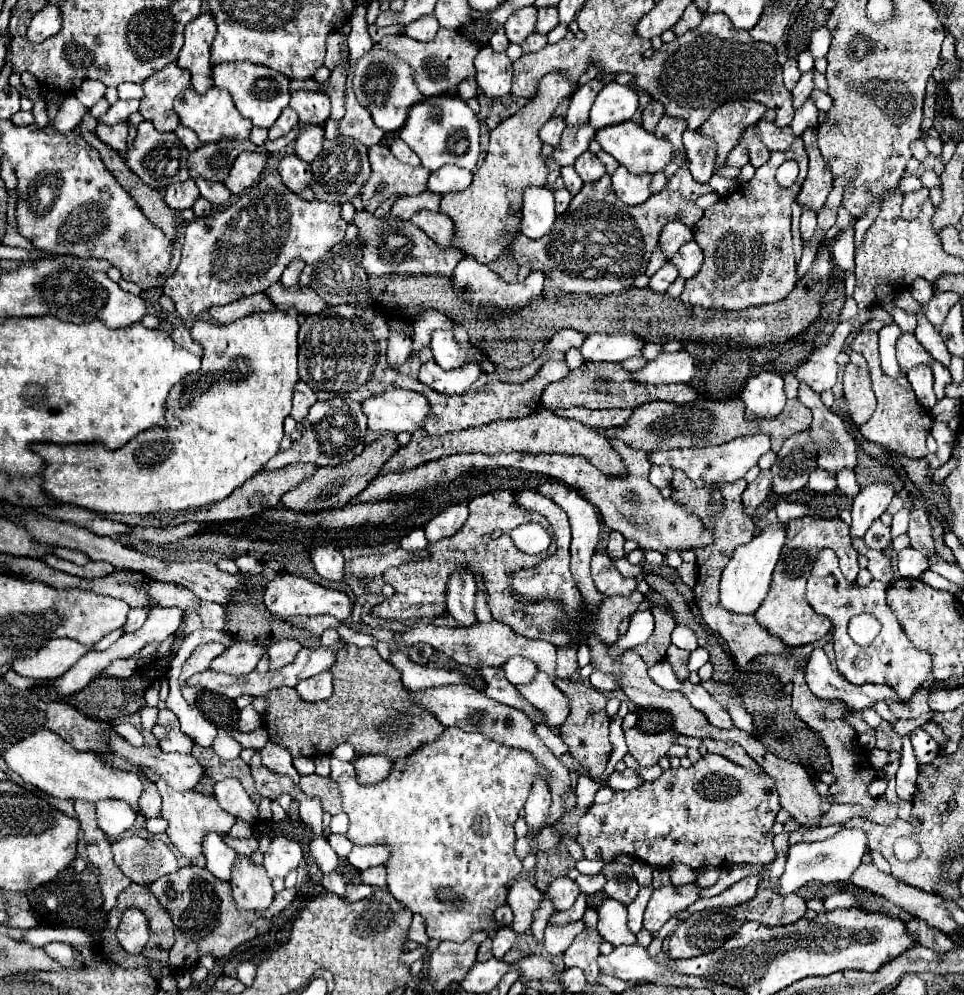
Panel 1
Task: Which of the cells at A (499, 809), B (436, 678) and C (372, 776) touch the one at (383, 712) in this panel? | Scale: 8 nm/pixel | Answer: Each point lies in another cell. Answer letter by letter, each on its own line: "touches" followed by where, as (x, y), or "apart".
A: touches (421, 745)
B: touches (399, 673)
C: touches (380, 755)

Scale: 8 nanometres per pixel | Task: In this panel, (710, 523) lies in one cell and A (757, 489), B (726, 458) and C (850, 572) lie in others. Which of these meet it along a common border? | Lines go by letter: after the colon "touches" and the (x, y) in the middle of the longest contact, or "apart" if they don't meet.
A: touches (741, 496)
B: touches (704, 485)
C: touches (770, 632)

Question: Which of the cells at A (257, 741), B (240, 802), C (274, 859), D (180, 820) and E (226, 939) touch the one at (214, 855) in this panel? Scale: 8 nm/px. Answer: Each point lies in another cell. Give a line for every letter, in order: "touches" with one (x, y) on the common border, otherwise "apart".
A: apart
B: apart
C: apart
D: touches (204, 838)
E: touches (215, 875)

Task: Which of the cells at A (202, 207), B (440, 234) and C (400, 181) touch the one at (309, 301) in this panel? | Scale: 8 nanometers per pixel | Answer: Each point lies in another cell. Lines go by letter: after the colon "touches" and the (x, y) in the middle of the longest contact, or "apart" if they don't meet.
A: apart
B: apart
C: apart

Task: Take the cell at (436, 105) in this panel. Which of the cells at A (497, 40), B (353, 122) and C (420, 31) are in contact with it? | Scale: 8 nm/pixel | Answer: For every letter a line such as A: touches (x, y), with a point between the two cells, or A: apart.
A: apart
B: apart
C: apart

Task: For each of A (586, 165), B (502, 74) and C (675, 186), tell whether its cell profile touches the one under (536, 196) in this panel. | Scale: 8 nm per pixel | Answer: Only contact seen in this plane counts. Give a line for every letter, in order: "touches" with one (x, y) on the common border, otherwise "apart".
A: apart
B: apart
C: touches (543, 235)

